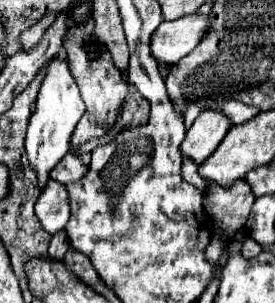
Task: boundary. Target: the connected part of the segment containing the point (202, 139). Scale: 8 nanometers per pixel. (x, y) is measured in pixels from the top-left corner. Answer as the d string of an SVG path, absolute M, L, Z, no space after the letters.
M212 109L202 111L196 117L194 125L188 129L186 139L180 145L182 155L192 159L196 165L200 165L214 153L214 149L220 145L220 141L224 139L230 127L232 123L218 111Z

